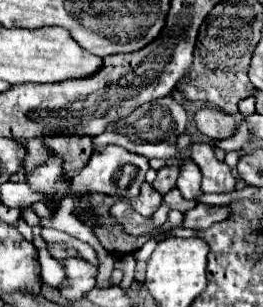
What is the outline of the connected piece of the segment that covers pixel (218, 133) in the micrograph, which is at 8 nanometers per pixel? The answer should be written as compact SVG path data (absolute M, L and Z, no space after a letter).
M202 105L194 113L194 121L198 131L212 139L228 139L236 133L236 119L216 105Z

